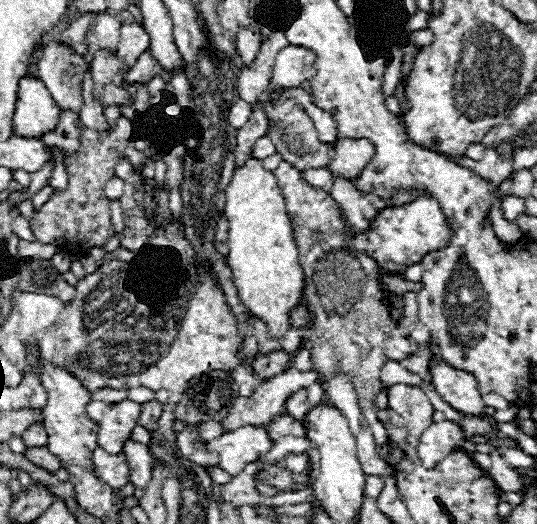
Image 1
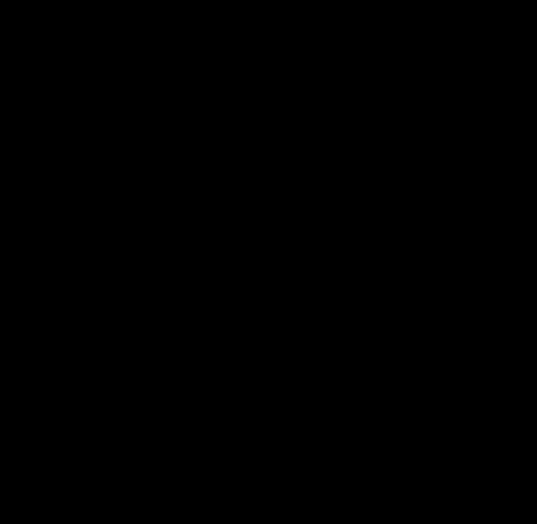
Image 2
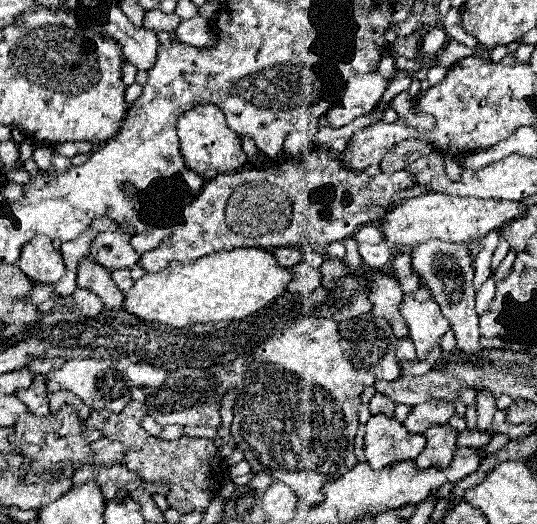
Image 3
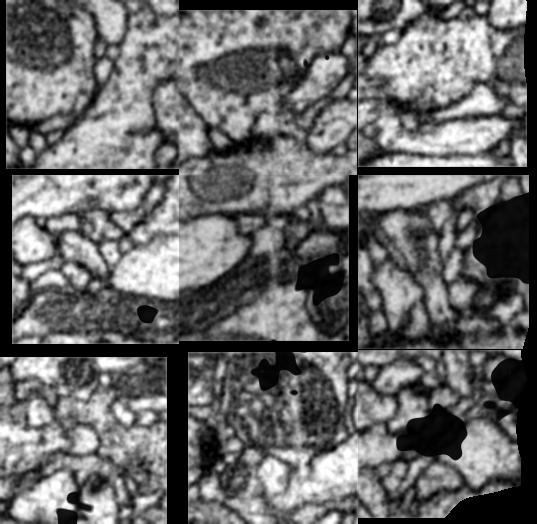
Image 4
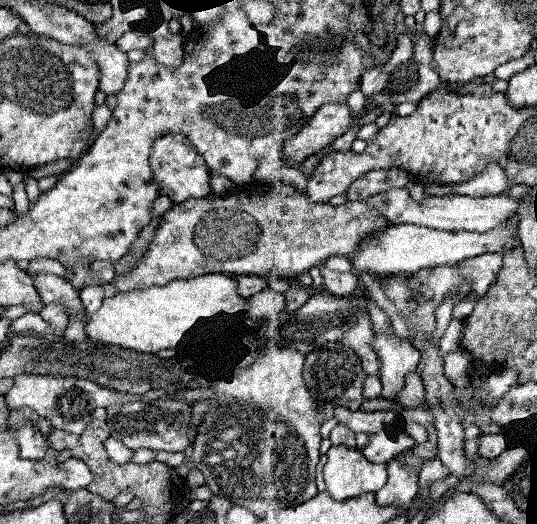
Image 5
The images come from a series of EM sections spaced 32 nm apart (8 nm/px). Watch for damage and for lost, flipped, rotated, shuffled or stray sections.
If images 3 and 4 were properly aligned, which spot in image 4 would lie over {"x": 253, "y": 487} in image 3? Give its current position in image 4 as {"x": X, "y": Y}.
{"x": 246, "y": 464}

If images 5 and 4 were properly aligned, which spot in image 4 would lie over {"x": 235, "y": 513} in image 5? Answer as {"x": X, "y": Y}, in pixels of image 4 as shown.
{"x": 267, "y": 462}

